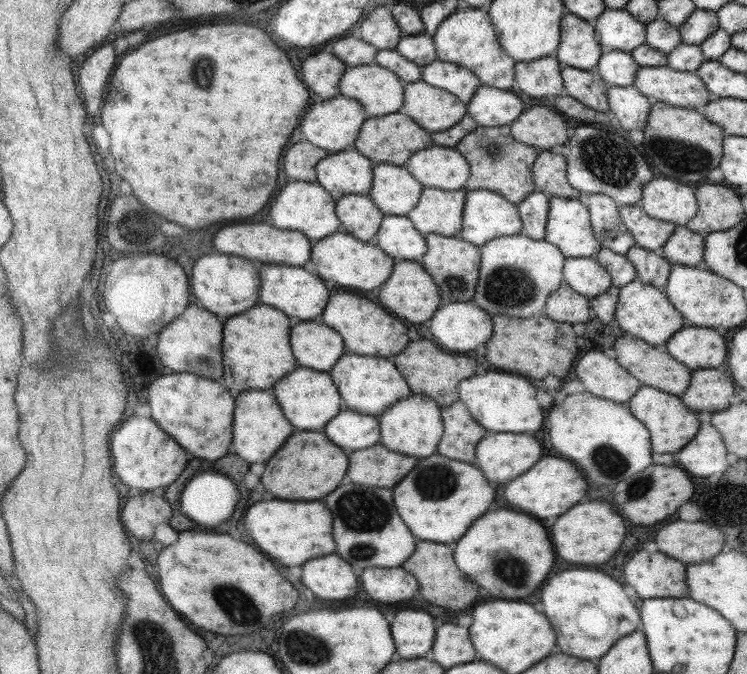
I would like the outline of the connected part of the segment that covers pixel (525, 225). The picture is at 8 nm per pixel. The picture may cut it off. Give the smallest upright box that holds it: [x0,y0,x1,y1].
[516,190,550,240]

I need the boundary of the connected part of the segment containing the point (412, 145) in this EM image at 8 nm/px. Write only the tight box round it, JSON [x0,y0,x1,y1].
[354,112,431,166]

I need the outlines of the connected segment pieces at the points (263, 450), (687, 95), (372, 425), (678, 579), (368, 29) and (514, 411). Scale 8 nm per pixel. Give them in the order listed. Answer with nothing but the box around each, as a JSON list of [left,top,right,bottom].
[[233,390,293,462],[632,66,710,110],[323,410,379,450],[623,550,687,598],[359,6,402,50],[457,372,543,434]]

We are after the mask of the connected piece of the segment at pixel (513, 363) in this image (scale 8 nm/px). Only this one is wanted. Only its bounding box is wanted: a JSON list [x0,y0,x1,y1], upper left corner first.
[485,316,577,378]

